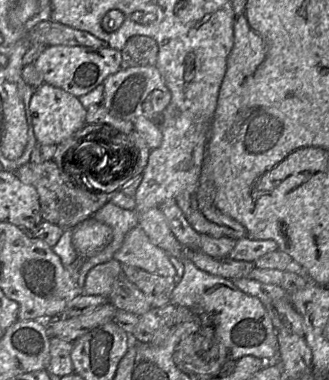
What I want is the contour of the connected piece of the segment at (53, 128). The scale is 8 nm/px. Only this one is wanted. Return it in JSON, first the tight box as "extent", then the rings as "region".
{"extent":[27,84,87,145],"region":[[[42,84],[33,93],[27,108],[27,119],[31,124],[34,136],[38,145],[59,145],[62,141],[71,137],[85,125],[87,108],[84,107],[79,97],[76,97],[65,90],[49,85]]]}

